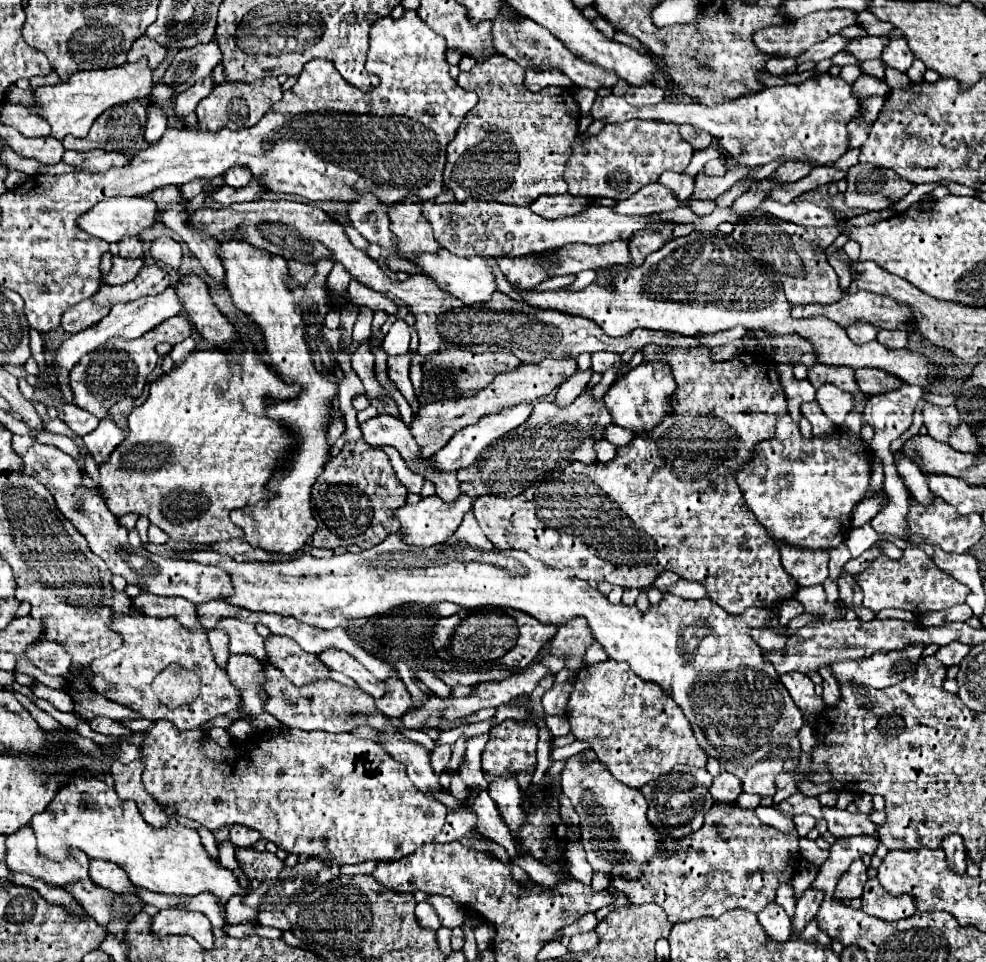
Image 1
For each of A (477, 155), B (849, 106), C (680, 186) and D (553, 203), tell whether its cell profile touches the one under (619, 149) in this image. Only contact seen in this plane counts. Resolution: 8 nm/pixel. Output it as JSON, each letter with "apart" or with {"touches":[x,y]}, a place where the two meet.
{"A":{"touches":[567,161]},"B":{"touches":[643,119]},"C":{"touches":[670,169]},"D":{"touches":[578,195]}}

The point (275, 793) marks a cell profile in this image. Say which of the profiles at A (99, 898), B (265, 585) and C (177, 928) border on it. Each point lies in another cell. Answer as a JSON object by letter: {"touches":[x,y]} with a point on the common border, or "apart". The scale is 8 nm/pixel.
{"A":"apart","B":"apart","C":"apart"}

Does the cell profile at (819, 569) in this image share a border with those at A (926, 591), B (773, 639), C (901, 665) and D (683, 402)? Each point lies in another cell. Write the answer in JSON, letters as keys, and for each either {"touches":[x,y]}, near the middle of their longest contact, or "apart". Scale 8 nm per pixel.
{"A":"apart","B":"apart","C":"apart","D":{"touches":[783,566]}}

